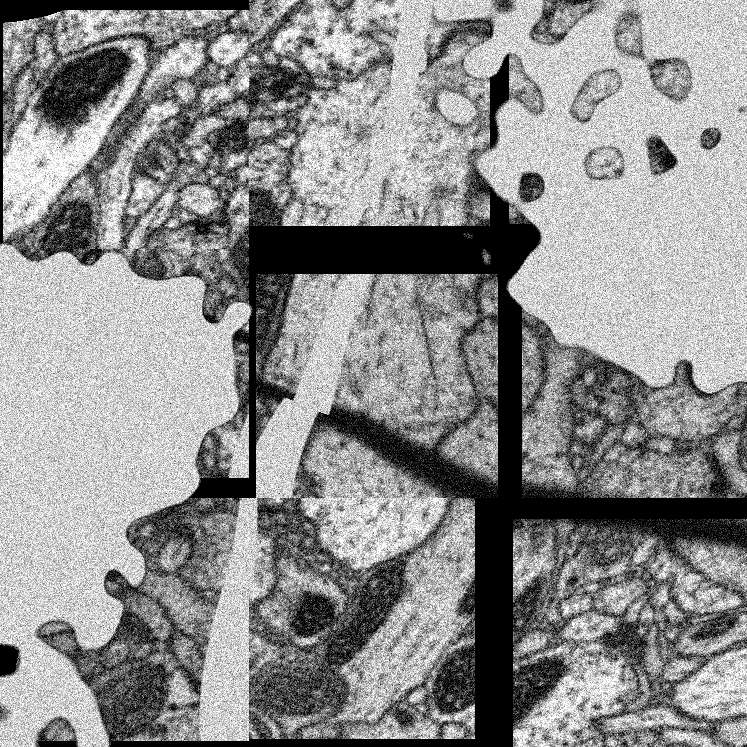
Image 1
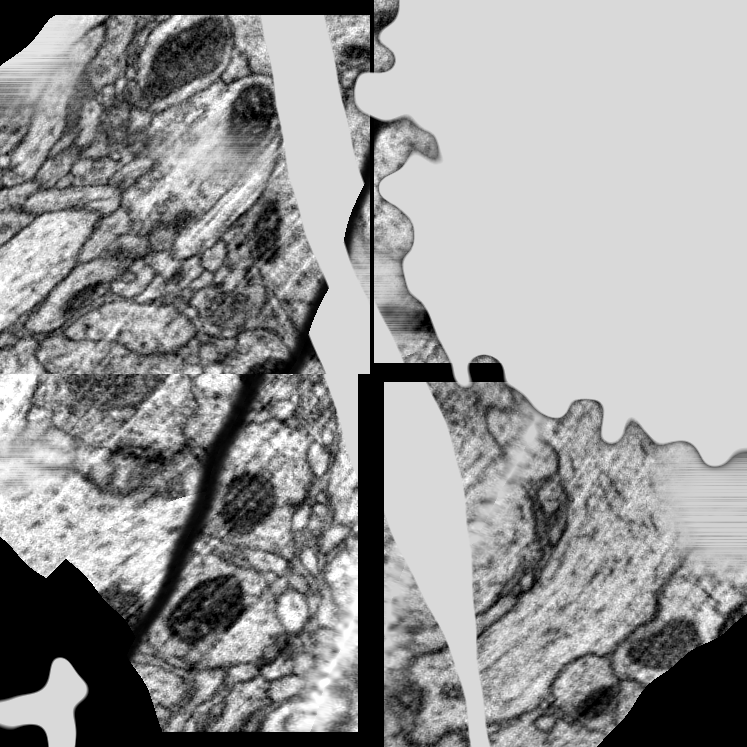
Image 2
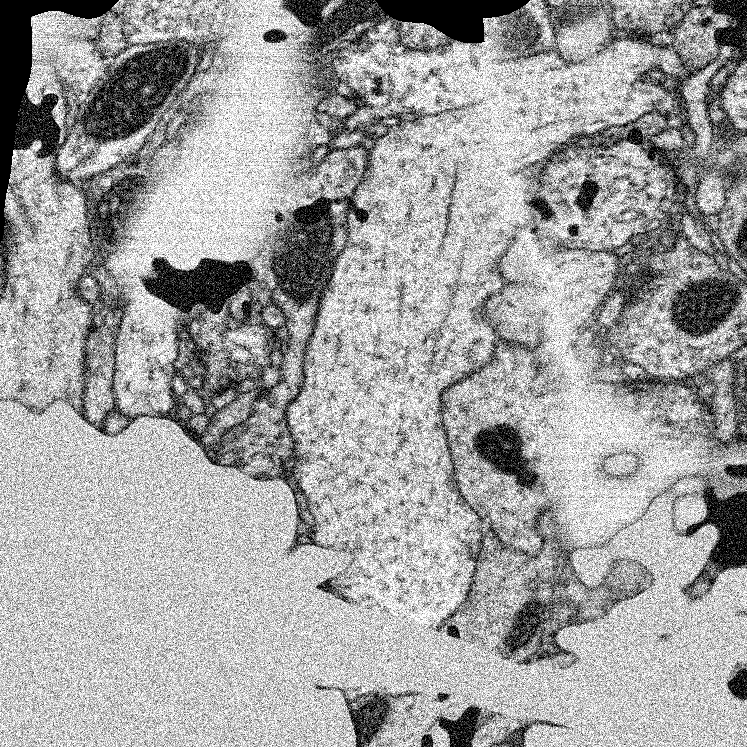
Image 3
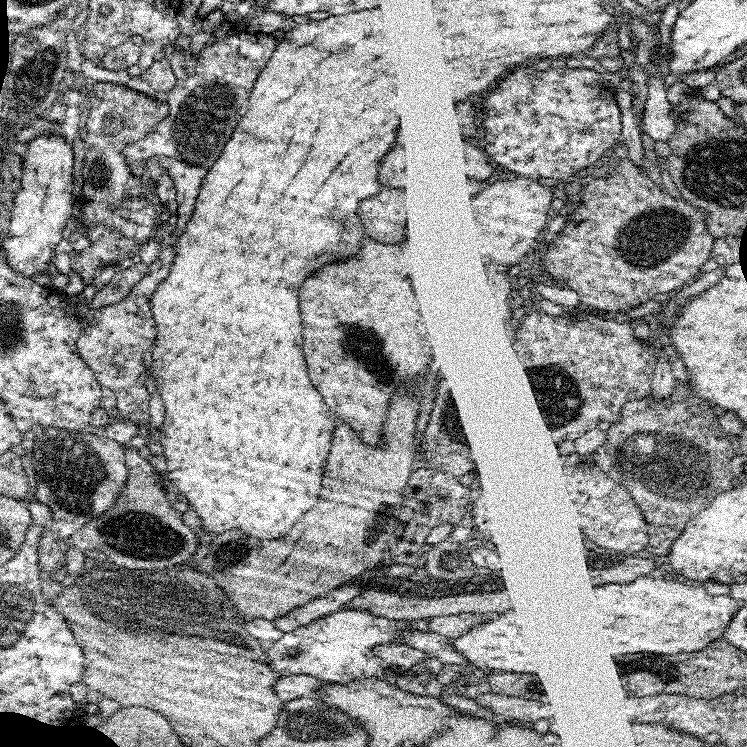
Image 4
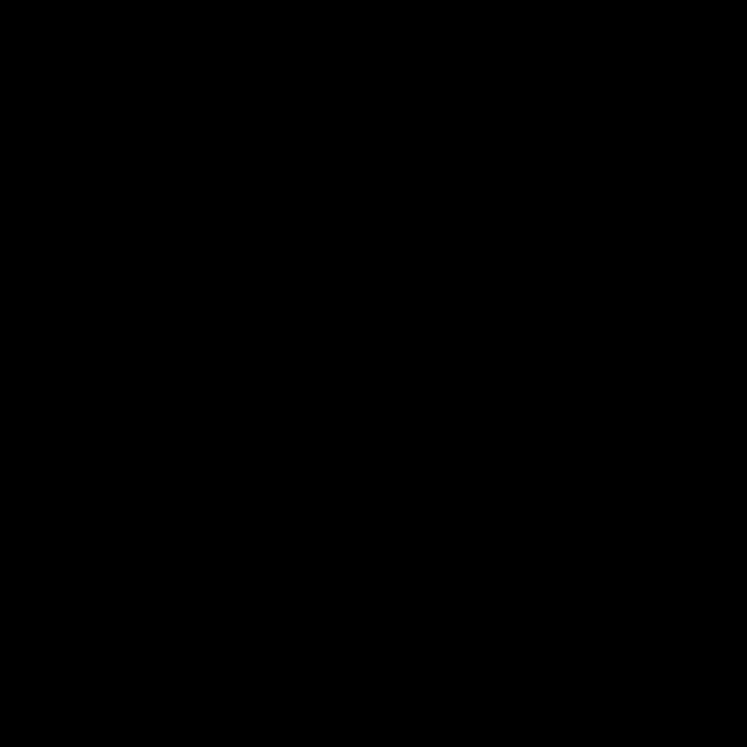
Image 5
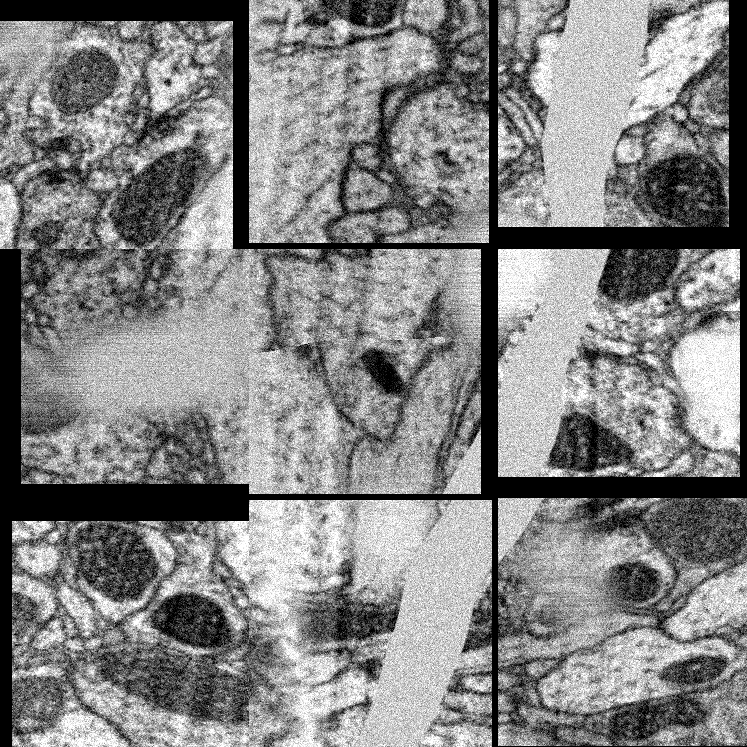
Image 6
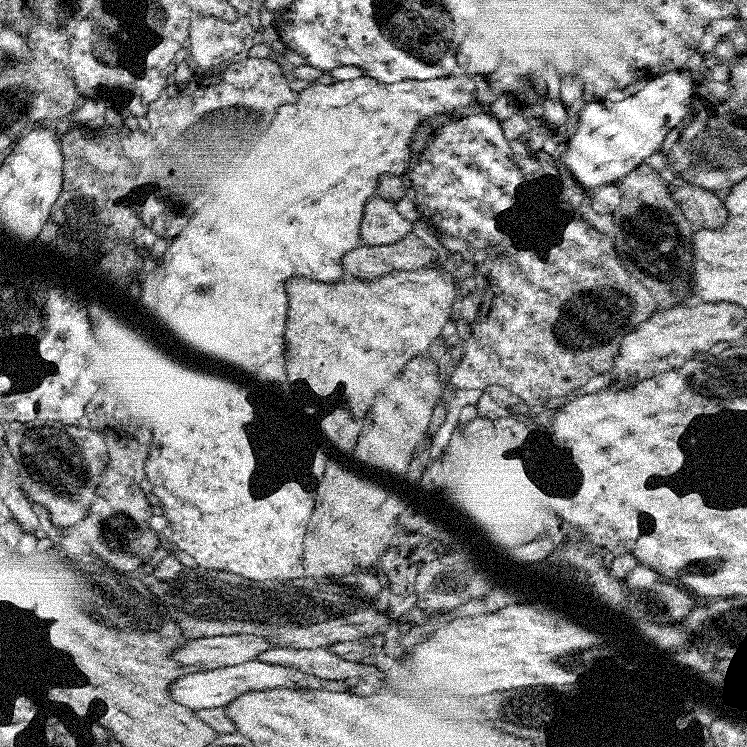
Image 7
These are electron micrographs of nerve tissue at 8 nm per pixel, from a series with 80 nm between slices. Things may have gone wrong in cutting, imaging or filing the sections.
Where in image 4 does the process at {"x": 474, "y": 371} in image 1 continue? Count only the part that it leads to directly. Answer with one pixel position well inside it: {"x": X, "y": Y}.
{"x": 386, "y": 216}

